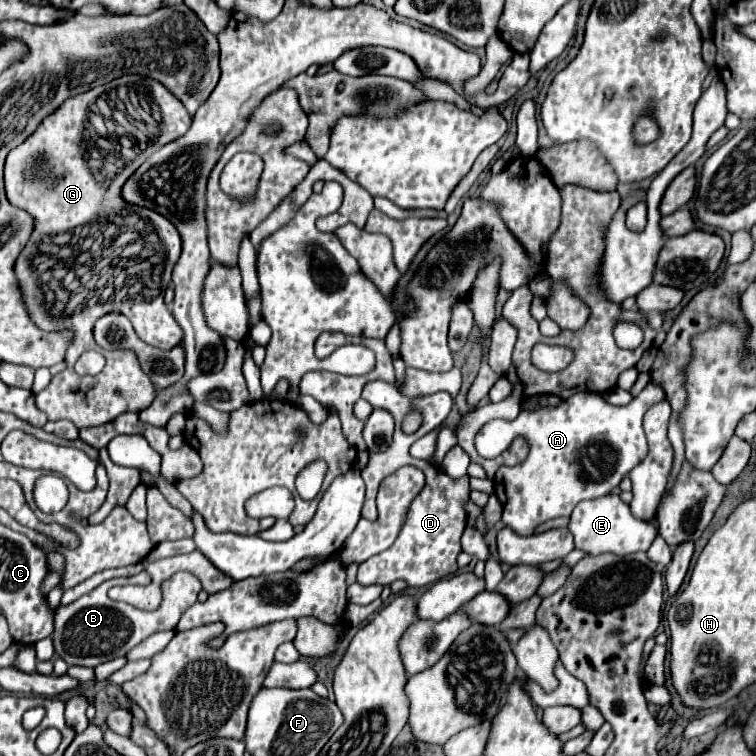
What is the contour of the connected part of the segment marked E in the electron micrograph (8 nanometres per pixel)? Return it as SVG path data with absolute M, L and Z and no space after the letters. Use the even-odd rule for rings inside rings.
M603 495L593 501L581 501L569 519L569 531L575 537L575 547L587 555L617 553L629 555L637 551L647 551L657 536L657 530L647 521L633 517L629 505L619 499L619 495Z

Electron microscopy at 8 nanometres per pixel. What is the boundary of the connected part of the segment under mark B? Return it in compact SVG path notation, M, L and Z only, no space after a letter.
M141 571L133 577L119 577L119 579L109 579L105 583L101 583L97 589L93 589L91 593L79 597L77 601L73 601L71 605L61 605L55 613L55 629L53 629L53 643L55 643L55 655L61 657L67 665L85 665L85 667L97 667L105 661L117 659L127 655L137 643L141 643L143 639L147 639L149 635L157 633L157 631L167 631L167 629L175 629L179 617L197 601L197 593L201 591L201 583L197 577L193 577L191 573L175 573L169 579L165 579L161 583L161 591L163 591L163 599L159 609L155 611L141 611L137 607L125 605L125 603L117 603L111 601L107 597L107 589L111 589L113 585L147 585L151 583L149 573Z

